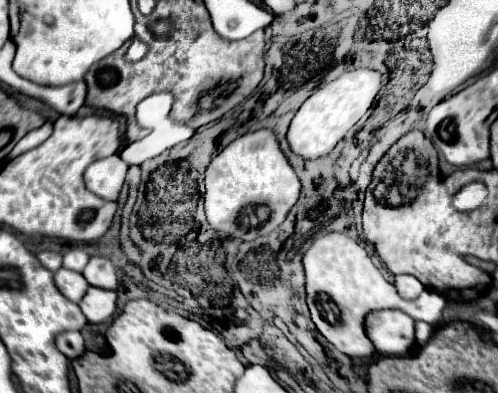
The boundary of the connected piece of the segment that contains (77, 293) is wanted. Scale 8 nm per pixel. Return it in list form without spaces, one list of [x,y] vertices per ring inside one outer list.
[[[61,267],[57,273],[55,273],[55,285],[57,289],[67,297],[71,299],[73,303],[79,303],[85,295],[85,291],[89,289],[89,283],[85,281],[85,277],[77,271],[69,271],[65,267]]]

